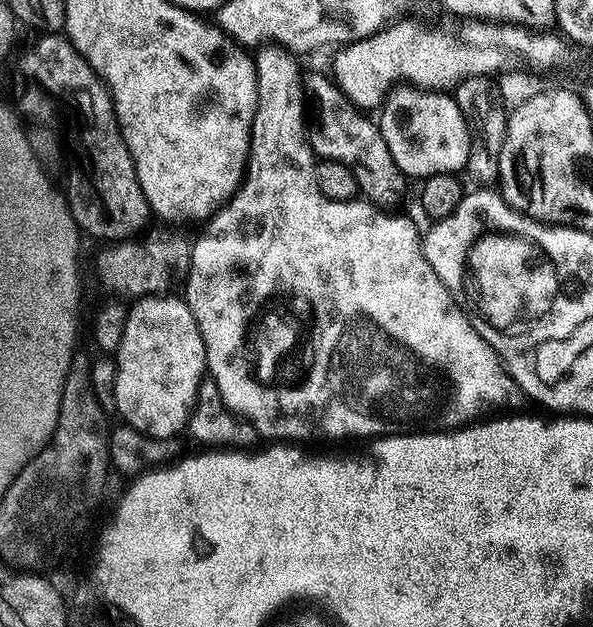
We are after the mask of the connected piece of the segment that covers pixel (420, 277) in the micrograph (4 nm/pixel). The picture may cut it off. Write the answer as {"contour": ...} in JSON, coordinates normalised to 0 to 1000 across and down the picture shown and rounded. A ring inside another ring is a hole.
{"contour":[[[437,75],[432,83],[432,107],[435,112],[435,174],[428,177],[428,193],[422,196],[422,226],[418,231],[418,260],[415,265],[415,279],[401,305],[346,352],[341,372],[334,376],[334,384],[320,396],[320,435],[314,440],[314,466],[310,464],[310,477],[314,485],[324,494],[324,507],[331,507],[331,520],[337,526],[337,533],[344,539],[344,552],[347,553],[347,590],[352,604],[364,609],[364,622],[371,622],[371,635],[378,635],[381,649],[395,659],[396,663],[410,668],[415,675],[427,679],[435,689],[437,697],[447,699],[455,705],[509,705],[503,702],[530,702],[535,695],[551,695],[556,702],[590,702],[595,695],[624,695],[622,699],[642,699],[653,692],[663,691],[666,686],[764,686],[777,683],[784,678],[811,671],[815,667],[825,665],[828,660],[845,659],[848,654],[860,654],[874,636],[882,636],[882,625],[874,619],[874,612],[860,600],[860,592],[848,581],[836,558],[823,545],[816,545],[816,539],[799,525],[788,493],[766,480],[766,466],[749,456],[749,450],[735,437],[735,431],[728,431],[728,424],[722,418],[715,400],[715,383],[705,376],[705,364],[685,344],[656,344],[656,337],[646,335],[639,327],[626,325],[616,316],[599,316],[594,319],[555,319],[551,313],[540,303],[536,295],[536,276],[533,273],[533,250],[523,220],[519,215],[519,203],[516,204],[516,172],[519,174],[519,155],[513,145],[513,115],[503,110],[501,88],[491,86],[482,77],[472,83],[447,83]]]}

